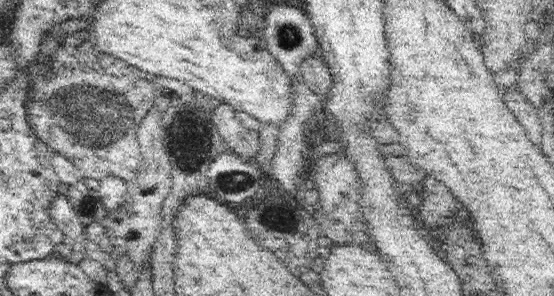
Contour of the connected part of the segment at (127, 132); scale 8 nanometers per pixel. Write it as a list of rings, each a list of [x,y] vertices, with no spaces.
[[[82,29],[82,31],[76,31],[68,35],[66,47],[64,47],[64,49],[59,49],[56,62],[58,62],[60,77],[56,77],[53,80],[36,80],[35,86],[32,86],[29,91],[29,101],[25,104],[27,118],[30,121],[31,128],[34,130],[36,137],[38,137],[40,143],[46,145],[47,149],[50,149],[54,153],[65,155],[81,171],[84,179],[91,177],[102,182],[106,178],[116,178],[122,180],[126,185],[131,184],[131,181],[136,179],[141,161],[144,161],[144,154],[141,152],[140,141],[138,141],[135,133],[138,125],[140,125],[142,117],[144,117],[144,113],[149,111],[149,107],[156,97],[156,92],[154,92],[156,75],[144,72],[127,61],[116,59],[116,57],[110,55],[110,53],[102,53],[102,51],[96,47],[96,43],[90,39],[88,29]]]

